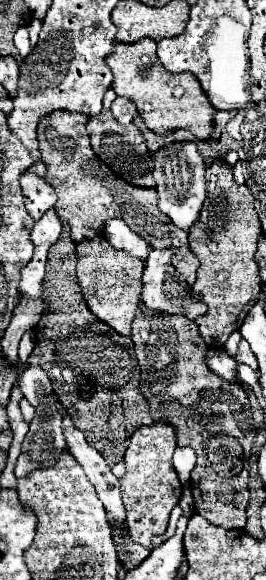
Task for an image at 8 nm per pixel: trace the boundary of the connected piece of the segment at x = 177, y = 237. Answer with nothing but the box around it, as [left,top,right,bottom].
[37,113,199,285]

